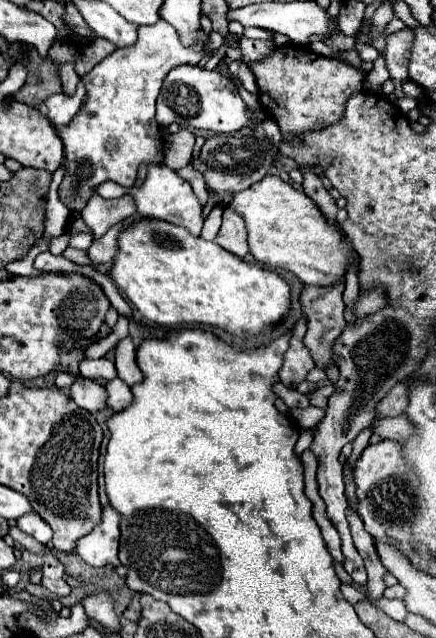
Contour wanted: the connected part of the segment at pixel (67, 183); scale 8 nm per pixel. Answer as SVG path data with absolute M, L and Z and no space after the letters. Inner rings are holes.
M159 20L153 26L139 26L139 36L133 46L115 50L85 76L87 104L83 112L77 112L65 128L57 130L65 144L67 158L65 178L59 186L61 200L73 212L79 212L87 204L97 184L113 180L131 188L139 164L159 160L155 100L161 82L173 66L199 64L201 58L201 46L183 46L177 30L169 22Z

